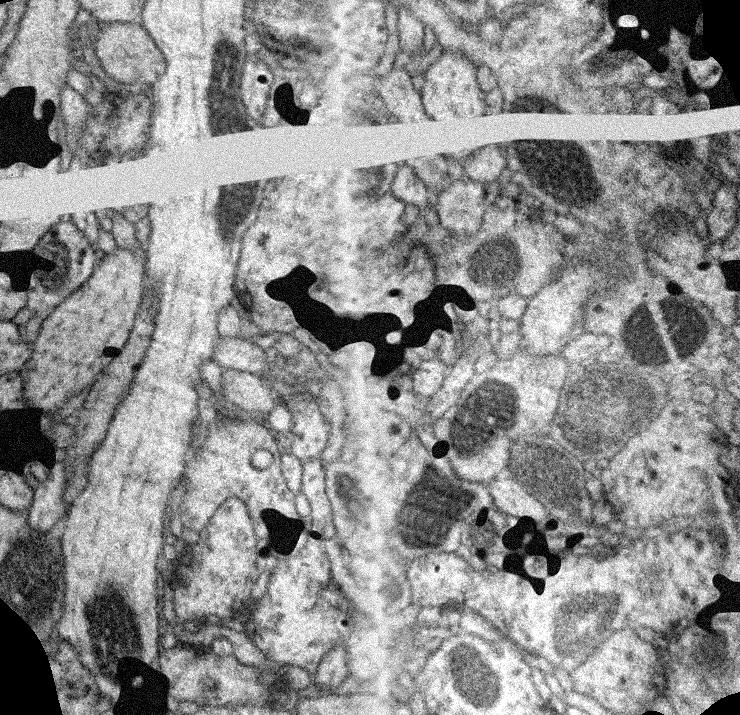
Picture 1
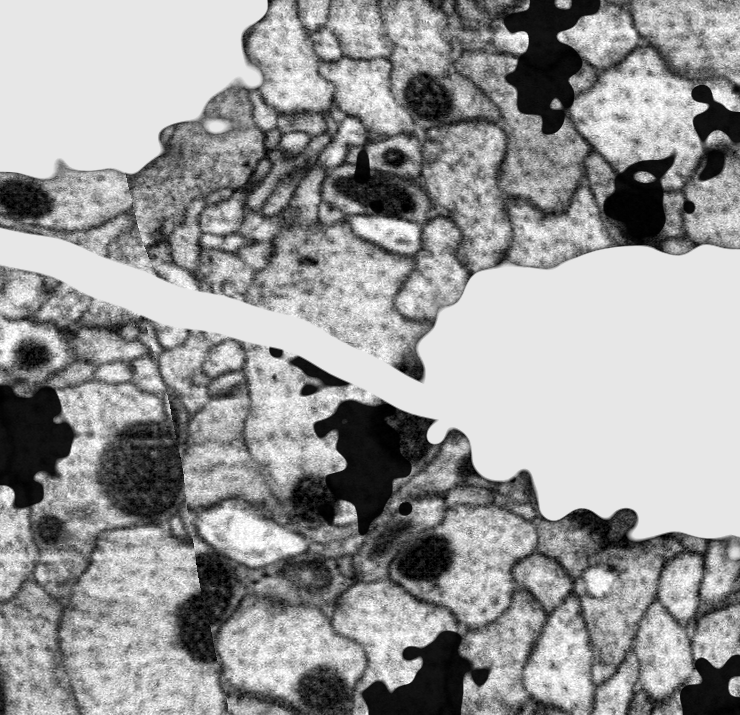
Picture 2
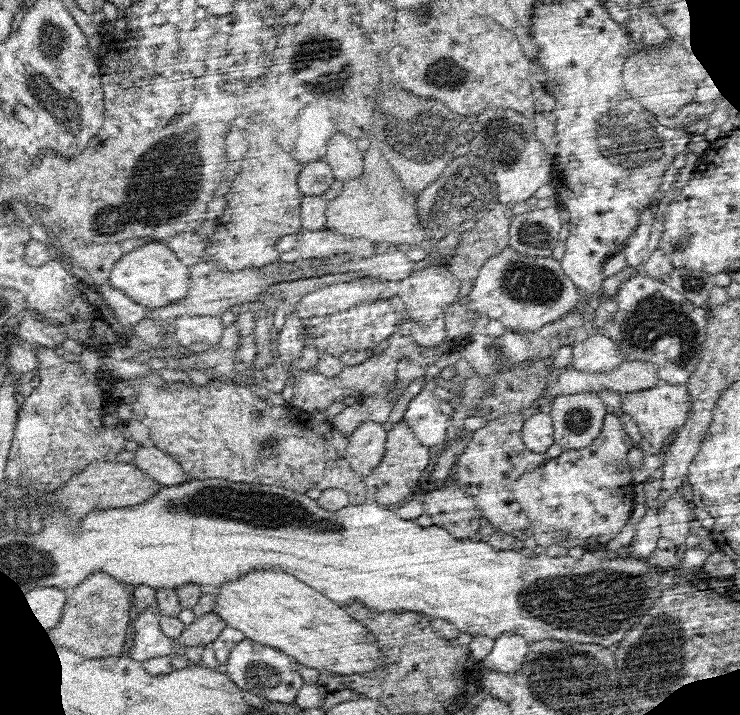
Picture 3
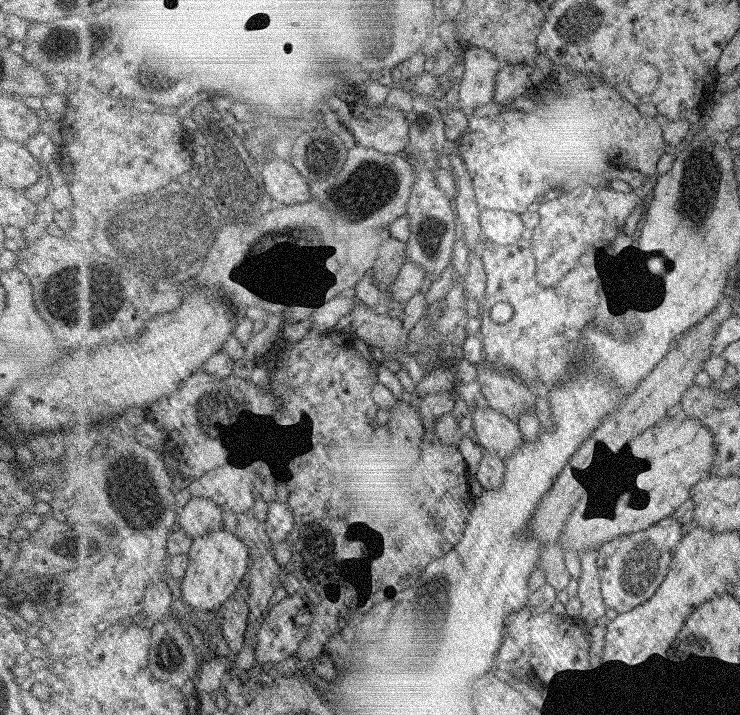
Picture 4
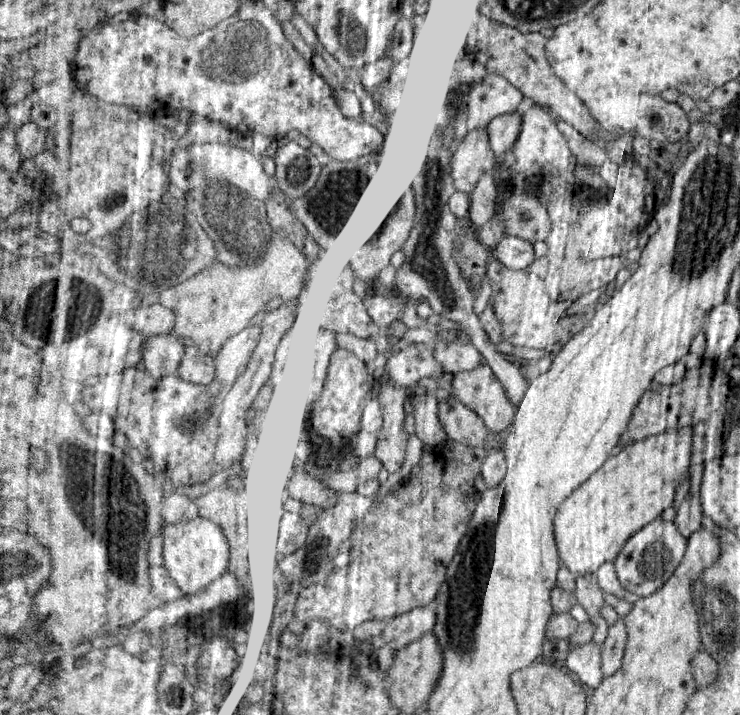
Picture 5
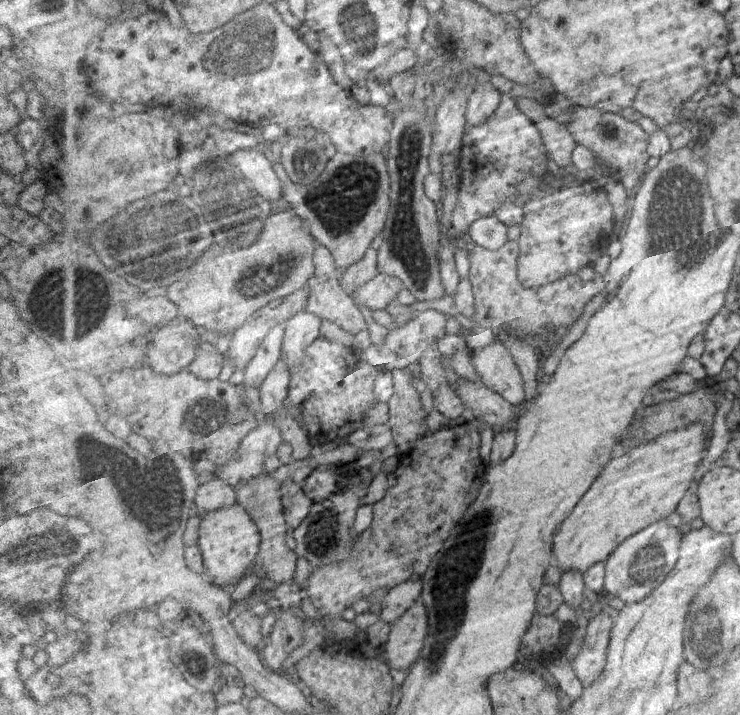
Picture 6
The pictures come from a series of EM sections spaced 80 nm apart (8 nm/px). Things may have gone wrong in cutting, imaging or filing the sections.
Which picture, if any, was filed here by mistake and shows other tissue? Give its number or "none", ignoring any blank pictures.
2

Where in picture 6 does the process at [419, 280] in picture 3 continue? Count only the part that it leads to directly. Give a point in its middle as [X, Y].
[328, 300]

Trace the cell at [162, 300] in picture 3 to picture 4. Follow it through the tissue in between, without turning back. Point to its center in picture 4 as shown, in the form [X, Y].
[219, 561]

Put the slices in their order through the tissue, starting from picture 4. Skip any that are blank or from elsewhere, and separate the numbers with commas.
4, 1, 6, 5, 3

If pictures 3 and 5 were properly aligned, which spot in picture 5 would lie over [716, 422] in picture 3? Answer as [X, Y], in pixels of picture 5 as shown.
[574, 85]

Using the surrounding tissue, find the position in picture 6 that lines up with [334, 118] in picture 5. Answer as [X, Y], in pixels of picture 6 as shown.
[342, 110]

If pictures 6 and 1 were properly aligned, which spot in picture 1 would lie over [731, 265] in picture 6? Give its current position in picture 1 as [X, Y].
[70, 576]

